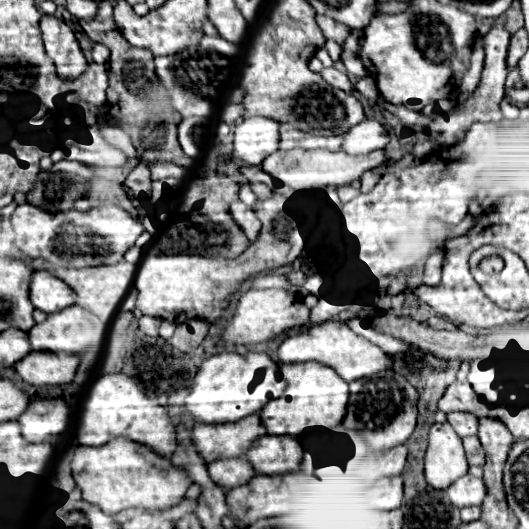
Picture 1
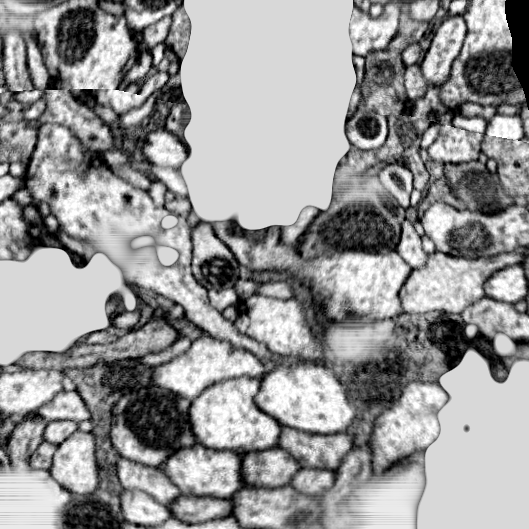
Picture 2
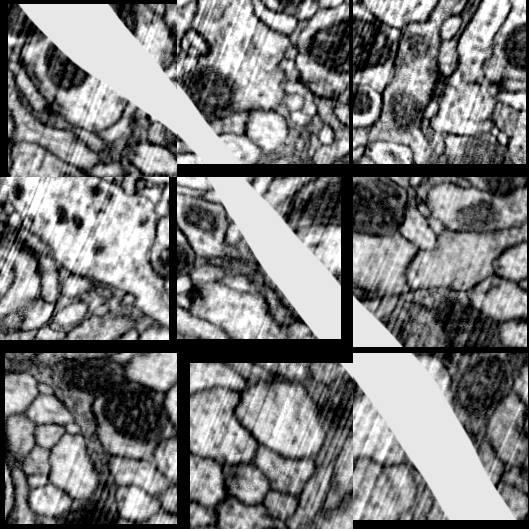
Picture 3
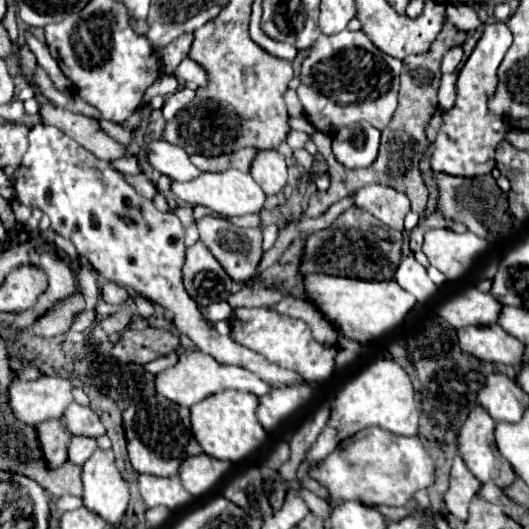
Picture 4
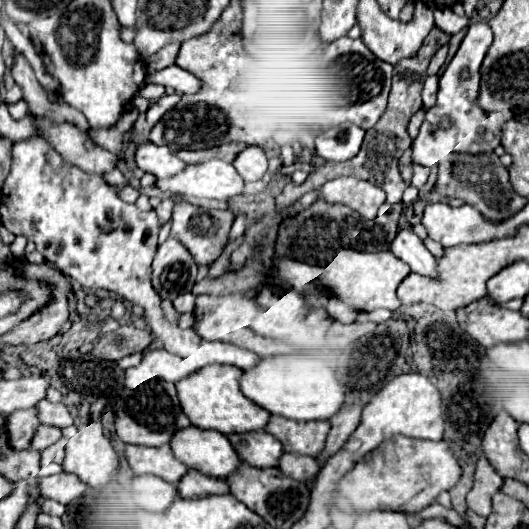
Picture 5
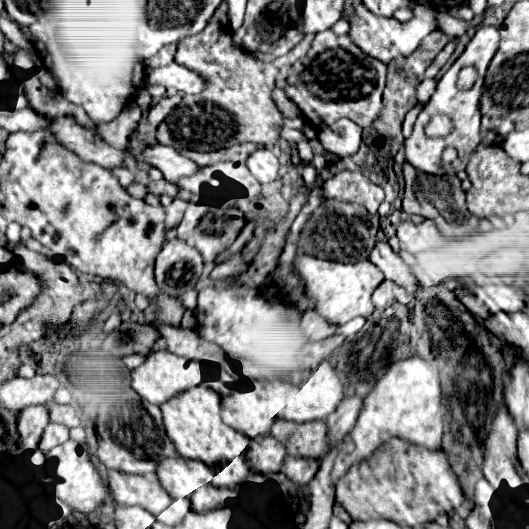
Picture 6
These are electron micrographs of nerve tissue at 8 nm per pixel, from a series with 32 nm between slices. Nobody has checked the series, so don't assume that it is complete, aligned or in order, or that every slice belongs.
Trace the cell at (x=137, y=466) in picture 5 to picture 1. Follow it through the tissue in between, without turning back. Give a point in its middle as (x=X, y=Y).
(x=389, y=463)

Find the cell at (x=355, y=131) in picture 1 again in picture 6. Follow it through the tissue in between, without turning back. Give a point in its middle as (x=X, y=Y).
(x=164, y=158)

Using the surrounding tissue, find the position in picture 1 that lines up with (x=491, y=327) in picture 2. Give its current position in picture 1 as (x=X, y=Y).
(x=75, y=338)

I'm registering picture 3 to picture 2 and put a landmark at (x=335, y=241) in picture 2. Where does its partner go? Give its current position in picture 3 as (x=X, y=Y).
(x=315, y=218)

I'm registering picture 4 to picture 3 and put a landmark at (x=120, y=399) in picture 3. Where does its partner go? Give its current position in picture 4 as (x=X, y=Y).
(x=146, y=412)

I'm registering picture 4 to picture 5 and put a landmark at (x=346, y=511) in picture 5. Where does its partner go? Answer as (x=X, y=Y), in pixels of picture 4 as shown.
(x=325, y=502)

